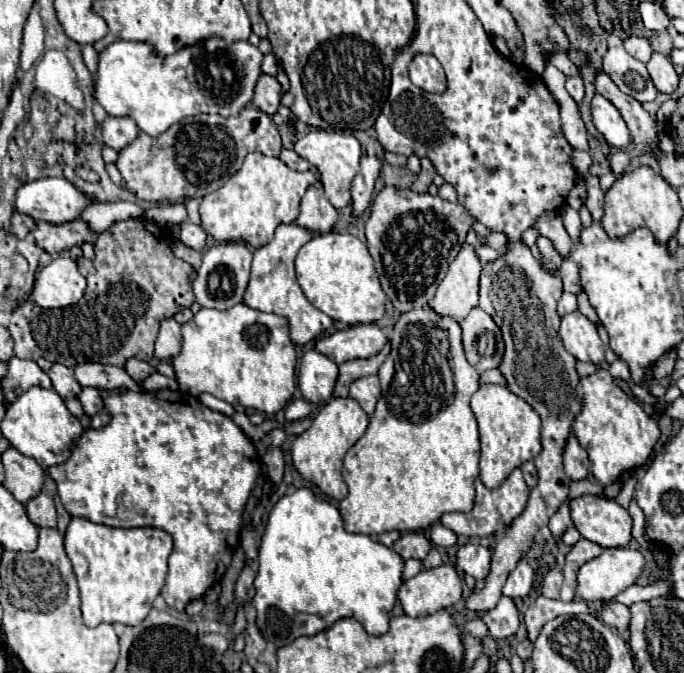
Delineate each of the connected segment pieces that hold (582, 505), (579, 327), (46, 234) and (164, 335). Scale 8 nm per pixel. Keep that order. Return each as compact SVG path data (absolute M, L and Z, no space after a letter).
M602 495L570 499L570 517L584 539L602 547L624 547L632 539L632 519L614 499Z
M580 311L564 315L558 333L566 351L578 361L590 361L594 365L604 361L604 345L598 337L596 325Z
M76 219L70 223L62 223L62 225L38 221L32 235L36 239L36 245L42 247L50 255L68 251L72 247L82 247L86 241L96 237L96 235L92 235L92 231L84 219Z
M166 319L162 321L158 339L156 339L156 351L154 351L154 359L156 361L170 361L172 357L176 357L182 349L182 331L180 331L180 323L176 323L174 319Z

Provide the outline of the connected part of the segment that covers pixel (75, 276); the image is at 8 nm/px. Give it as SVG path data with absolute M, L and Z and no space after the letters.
M56 257L44 265L34 281L32 301L46 309L68 307L80 301L86 289L86 279L70 257Z

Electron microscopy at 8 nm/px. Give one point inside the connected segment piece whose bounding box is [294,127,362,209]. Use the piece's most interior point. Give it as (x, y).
(337, 156)

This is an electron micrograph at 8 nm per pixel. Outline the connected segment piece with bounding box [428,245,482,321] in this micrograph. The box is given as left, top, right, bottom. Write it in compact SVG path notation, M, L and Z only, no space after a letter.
M464 245L428 303L430 309L440 317L462 321L478 305L480 269L482 261L476 257L476 249Z

